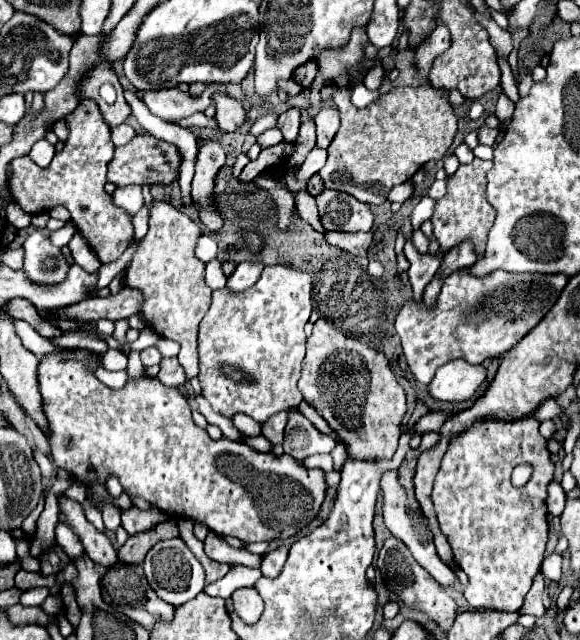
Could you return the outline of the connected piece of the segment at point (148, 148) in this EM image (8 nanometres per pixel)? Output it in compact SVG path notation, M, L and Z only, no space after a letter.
M137 134L129 144L119 146L115 150L115 158L109 162L107 180L117 186L127 184L171 184L179 176L179 152L175 146L165 140L157 140L155 136Z

